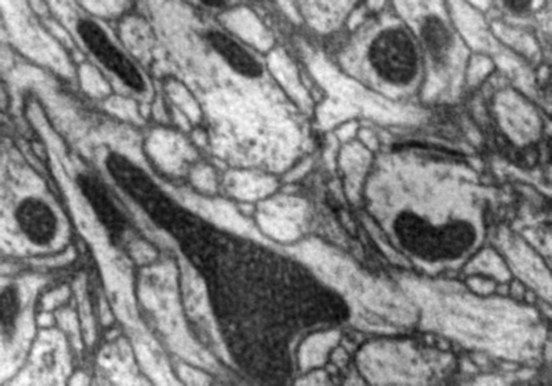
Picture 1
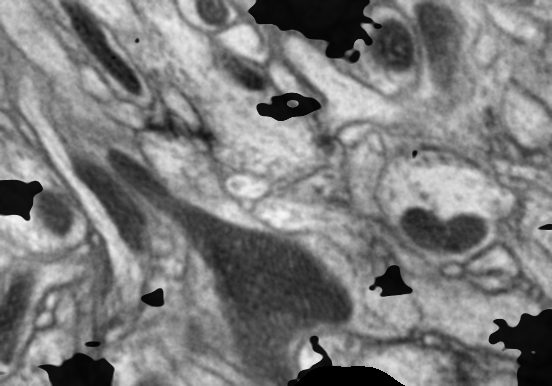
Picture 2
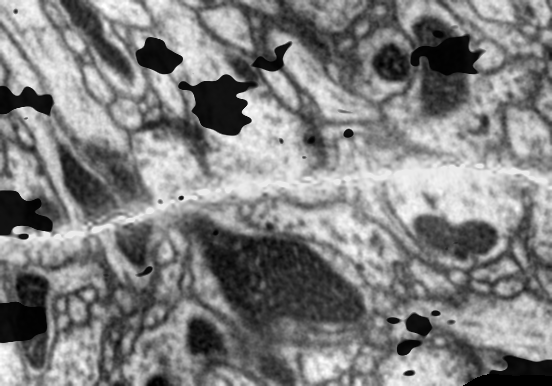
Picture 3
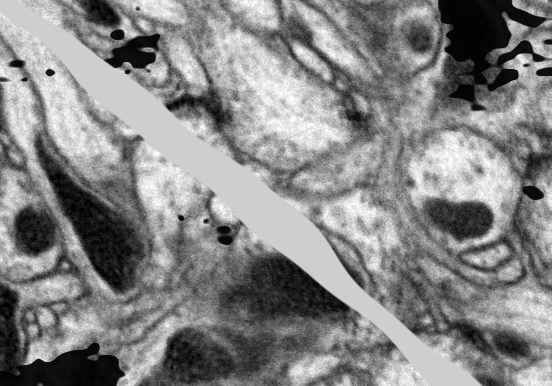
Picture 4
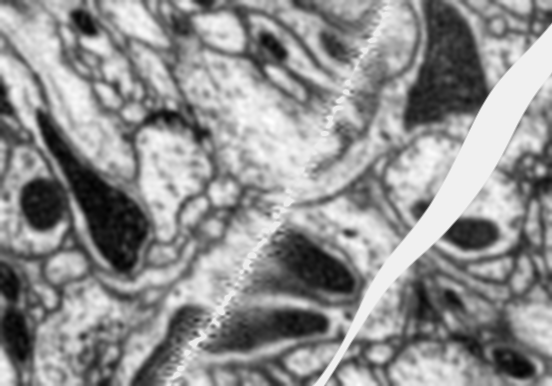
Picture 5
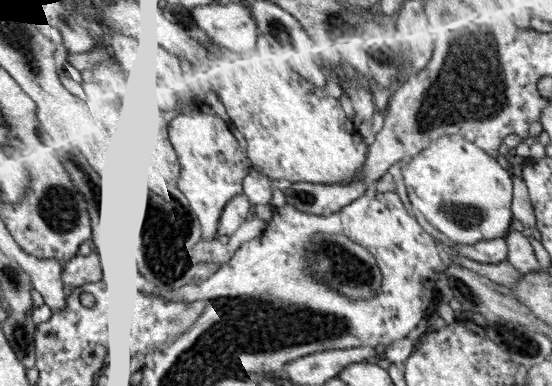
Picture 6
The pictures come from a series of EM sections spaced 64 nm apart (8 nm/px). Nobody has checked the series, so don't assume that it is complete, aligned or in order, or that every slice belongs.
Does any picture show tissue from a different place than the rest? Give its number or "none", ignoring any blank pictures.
none

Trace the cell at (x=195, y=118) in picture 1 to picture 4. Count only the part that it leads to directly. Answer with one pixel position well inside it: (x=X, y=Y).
(x=192, y=72)

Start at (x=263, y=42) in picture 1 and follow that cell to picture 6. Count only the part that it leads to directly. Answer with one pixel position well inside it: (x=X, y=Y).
(x=230, y=25)

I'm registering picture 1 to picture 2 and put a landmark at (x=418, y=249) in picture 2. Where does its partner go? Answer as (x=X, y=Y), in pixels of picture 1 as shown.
(x=413, y=254)

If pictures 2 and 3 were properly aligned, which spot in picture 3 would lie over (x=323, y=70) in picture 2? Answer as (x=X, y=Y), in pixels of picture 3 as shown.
(x=315, y=75)

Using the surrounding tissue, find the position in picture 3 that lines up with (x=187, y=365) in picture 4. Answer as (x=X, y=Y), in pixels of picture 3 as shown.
(x=206, y=348)

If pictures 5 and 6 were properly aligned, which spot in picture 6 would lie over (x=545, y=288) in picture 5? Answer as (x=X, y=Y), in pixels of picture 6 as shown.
(x=540, y=268)

